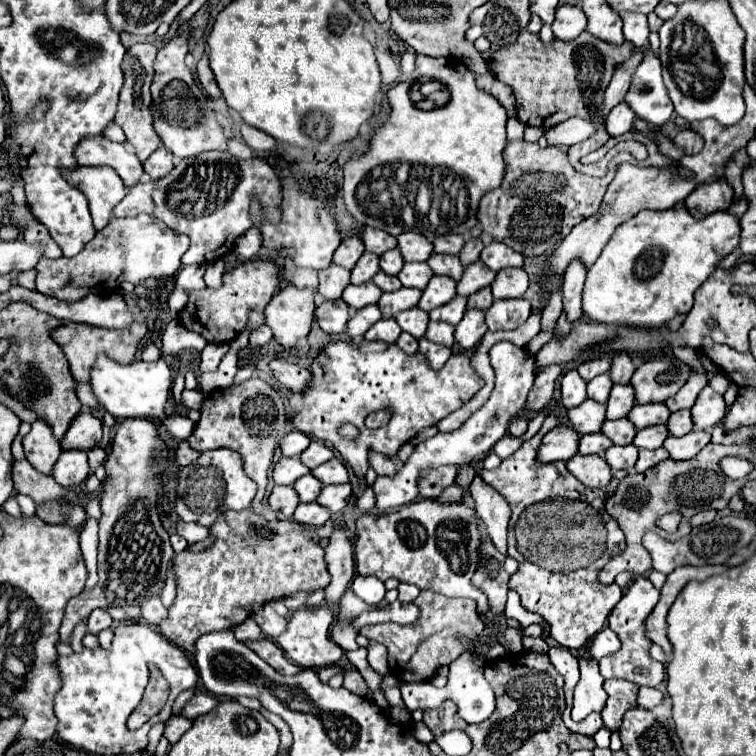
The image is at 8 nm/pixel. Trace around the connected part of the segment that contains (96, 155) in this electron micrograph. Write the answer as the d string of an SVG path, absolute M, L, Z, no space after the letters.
M107 137L83 139L75 147L75 157L77 157L79 165L113 167L117 171L117 175L123 179L125 187L137 185L143 175L143 165L139 163L137 155L127 151L121 143L109 141Z

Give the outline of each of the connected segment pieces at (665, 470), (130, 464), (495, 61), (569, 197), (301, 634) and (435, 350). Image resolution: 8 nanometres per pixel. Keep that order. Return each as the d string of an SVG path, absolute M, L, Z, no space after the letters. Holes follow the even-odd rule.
M709 443L693 459L687 459L687 461L667 459L667 461L661 461L659 465L647 469L645 473L631 473L625 479L621 479L619 489L605 501L605 509L609 511L609 515L615 521L619 521L619 527L627 527L627 549L605 565L605 569L599 573L599 581L613 583L613 579L623 571L629 571L637 577L651 571L651 557L649 557L647 549L641 545L641 537L645 531L659 529L661 537L665 537L669 541L677 541L691 531L689 521L695 513L699 513L703 509L715 509L715 511L725 509L729 499L733 495L737 495L741 491L741 487L747 483L747 477L729 479L721 471L719 461L729 455L741 455L741 451L751 451L751 449L745 445L713 445L713 443ZM705 493L719 493L719 495L705 495ZM671 511L681 513L681 523L675 533L667 533L661 527L657 527L657 519Z
M125 419L113 439L111 453L105 461L107 477L99 491L101 499L101 519L99 519L99 583L93 591L83 591L79 597L73 597L67 603L65 619L61 625L61 641L69 643L69 635L73 627L87 619L89 613L97 607L125 607L125 605L141 605L153 593L161 591L165 585L165 571L173 555L173 547L169 543L169 533L161 525L157 513L157 497L161 491L161 475L169 463L169 447L161 441L157 427L151 419Z
M523 31L513 45L505 45L491 55L489 71L503 83L511 85L517 99L517 119L531 127L549 129L567 115L589 117L601 107L603 91L615 71L613 63L623 63L633 53L633 43L611 45L583 31L575 41L559 41L543 45L539 35Z
M629 131L619 139L635 139L643 143L649 151L649 157L645 161L637 161L631 155L617 155L613 163L609 165L609 171L605 177L595 179L587 177L579 171L575 171L567 159L567 153L561 151L555 145L547 145L545 149L537 147L537 143L527 143L527 141L509 141L503 155L505 155L505 179L499 189L491 189L489 193L483 195L479 201L477 209L477 221L481 225L483 233L489 233L497 241L509 245L511 249L523 253L523 255L543 255L545 251L553 249L567 233L593 215L601 199L607 191L609 181L615 177L617 167L623 161L629 161L639 167L667 167L671 169L673 161L667 159L657 151L655 141L651 141L647 135Z
M323 603L319 607L297 609L297 611L293 611L293 615L287 623L287 631L277 637L277 643L287 653L287 657L291 661L295 661L299 667L321 669L321 667L327 667L327 665L335 665L343 655L343 649L339 649L339 645L335 645L331 641L331 633L329 633L335 617L337 617L335 607L327 605L327 603Z
M425 337L419 339L419 351L429 359L429 365L433 369L441 369L445 365L445 361L451 357L451 347L447 347L447 345L435 345L435 343L431 343Z

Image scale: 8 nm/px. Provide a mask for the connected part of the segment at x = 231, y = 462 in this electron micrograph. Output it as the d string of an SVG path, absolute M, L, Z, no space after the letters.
M231 449L203 451L199 459L191 465L181 467L175 489L175 513L181 521L199 523L211 527L213 521L225 511L247 509L257 493L255 481L251 481L243 471L241 455Z

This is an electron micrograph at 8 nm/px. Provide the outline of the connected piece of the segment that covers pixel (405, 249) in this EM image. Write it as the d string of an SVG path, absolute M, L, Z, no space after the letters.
M407 231L407 233L401 233L397 241L399 241L399 249L405 261L427 261L429 255L433 253L433 245L421 233Z

